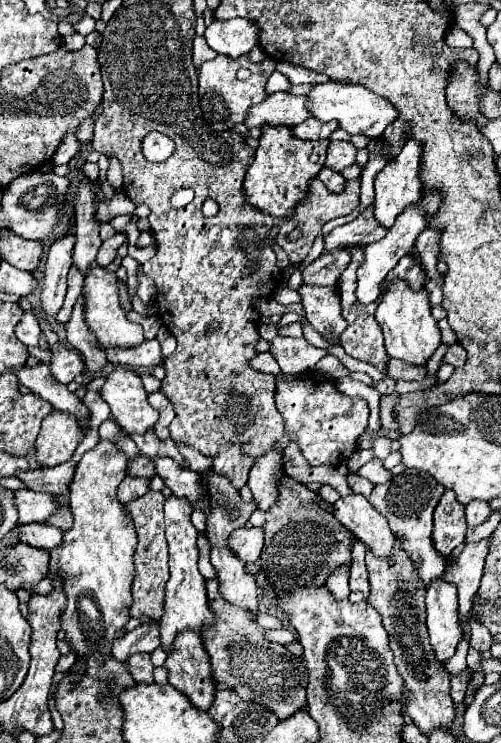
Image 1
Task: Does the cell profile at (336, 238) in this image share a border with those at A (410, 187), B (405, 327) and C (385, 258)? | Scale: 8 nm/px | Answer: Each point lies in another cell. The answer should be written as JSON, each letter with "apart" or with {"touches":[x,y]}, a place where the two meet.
{"A":{"touches":[376,219]},"B":"apart","C":{"touches":[376,240]}}

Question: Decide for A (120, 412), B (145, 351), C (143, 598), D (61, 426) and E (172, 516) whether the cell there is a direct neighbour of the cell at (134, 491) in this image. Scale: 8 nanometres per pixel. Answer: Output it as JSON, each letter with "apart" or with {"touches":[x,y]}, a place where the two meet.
{"A":"apart","B":"apart","C":{"touches":[136,498]},"D":"apart","E":"apart"}

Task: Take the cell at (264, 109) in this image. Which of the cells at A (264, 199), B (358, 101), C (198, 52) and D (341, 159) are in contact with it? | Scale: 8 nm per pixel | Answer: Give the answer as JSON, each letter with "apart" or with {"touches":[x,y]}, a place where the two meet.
{"A":{"touches":[276,125]},"B":{"touches":[306,107]},"C":"apart","D":"apart"}

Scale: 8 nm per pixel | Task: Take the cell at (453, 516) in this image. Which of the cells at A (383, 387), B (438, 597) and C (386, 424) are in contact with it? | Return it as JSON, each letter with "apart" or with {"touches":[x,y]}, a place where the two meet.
{"A":"apart","B":"apart","C":"apart"}

